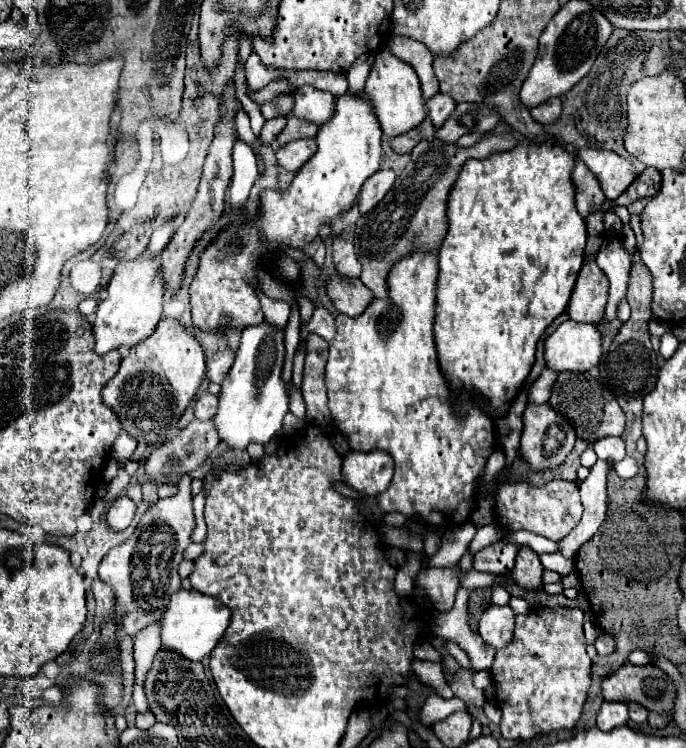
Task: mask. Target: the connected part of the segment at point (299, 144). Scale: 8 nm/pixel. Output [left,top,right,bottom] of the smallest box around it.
[276,138,318,172]

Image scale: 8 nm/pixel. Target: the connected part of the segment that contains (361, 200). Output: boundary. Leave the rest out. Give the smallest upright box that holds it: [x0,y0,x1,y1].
[358,168,396,214]

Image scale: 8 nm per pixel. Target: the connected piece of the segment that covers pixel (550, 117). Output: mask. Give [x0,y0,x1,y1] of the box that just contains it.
[532,100,562,124]

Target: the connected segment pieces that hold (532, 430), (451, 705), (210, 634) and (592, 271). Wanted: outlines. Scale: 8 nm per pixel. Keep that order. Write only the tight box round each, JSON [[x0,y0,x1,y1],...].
[[520,404,576,470],[420,694,468,726],[162,590,230,660],[568,254,610,324]]

